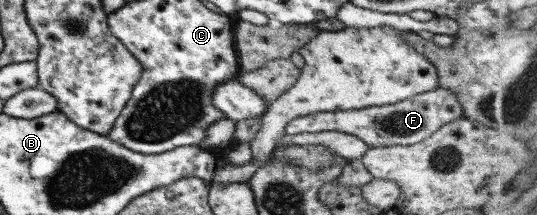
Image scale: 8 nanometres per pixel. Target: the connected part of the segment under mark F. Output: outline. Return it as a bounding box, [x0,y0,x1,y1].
[285,87,463,148]

